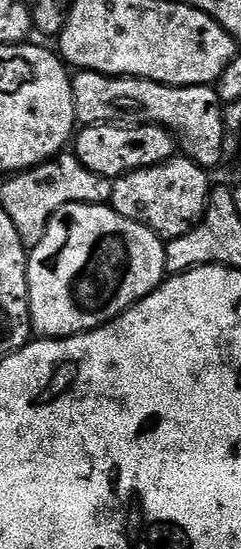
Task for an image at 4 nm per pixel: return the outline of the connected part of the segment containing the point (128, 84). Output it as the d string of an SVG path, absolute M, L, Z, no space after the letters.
M93 70L74 73L72 79L75 112L81 126L165 126L177 139L184 157L206 168L220 164L221 153L225 150L225 114L212 85L168 86L146 78L96 74Z

